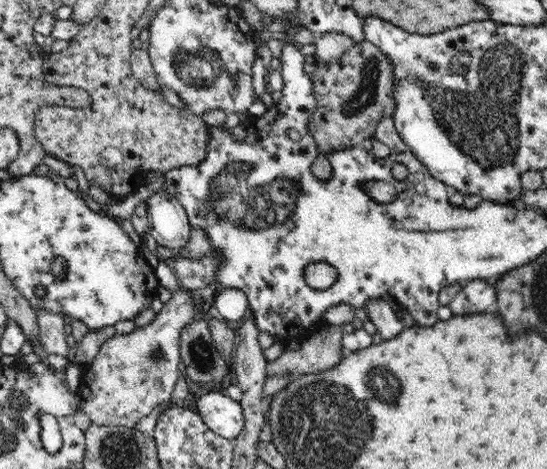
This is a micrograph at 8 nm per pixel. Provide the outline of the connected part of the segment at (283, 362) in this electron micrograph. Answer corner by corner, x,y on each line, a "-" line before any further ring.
330,325
300,342
299,350
285,351
275,360
267,361
267,378
282,374
294,377
318,374
338,366
344,358
341,325

